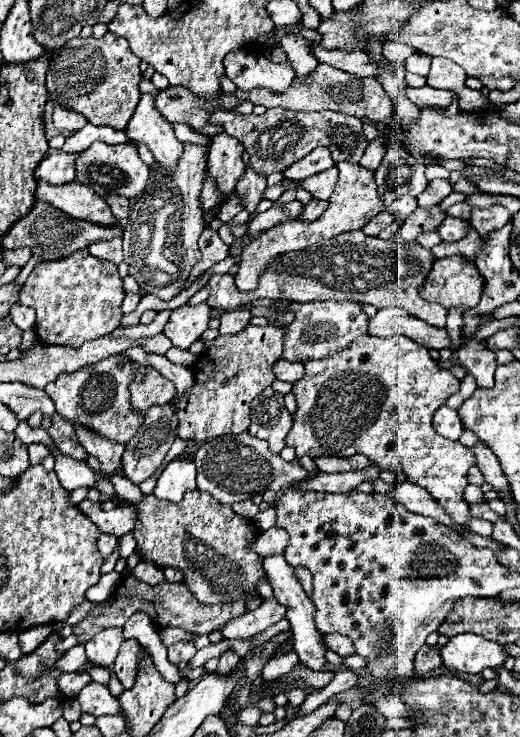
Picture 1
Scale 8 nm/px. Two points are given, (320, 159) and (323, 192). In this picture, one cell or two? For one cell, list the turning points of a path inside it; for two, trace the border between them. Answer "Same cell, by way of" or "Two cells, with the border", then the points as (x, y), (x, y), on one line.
Two cells, with the border (296, 183), (336, 165)

